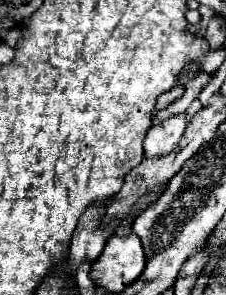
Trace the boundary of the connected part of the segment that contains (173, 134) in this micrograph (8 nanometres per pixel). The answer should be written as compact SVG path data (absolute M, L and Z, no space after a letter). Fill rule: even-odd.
M184 114L172 116L166 122L152 126L144 138L144 156L146 158L162 158L174 152L182 140L186 128Z

